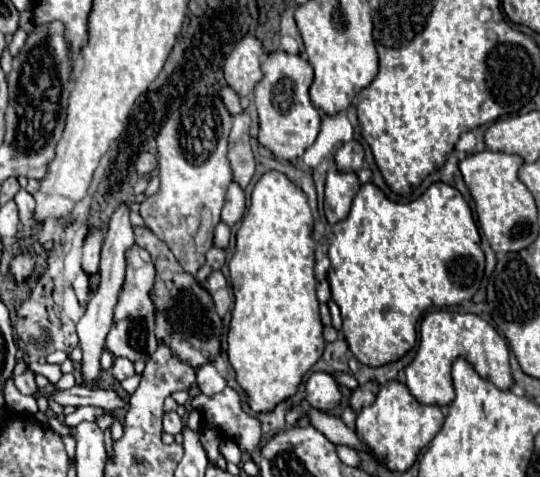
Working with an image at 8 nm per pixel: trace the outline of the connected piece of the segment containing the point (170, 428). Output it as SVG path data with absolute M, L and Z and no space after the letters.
M170 411L164 415L164 433L178 435L182 431L182 427L184 427L184 423L176 411Z

